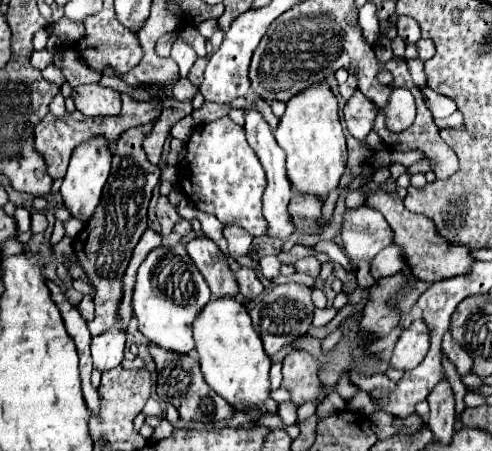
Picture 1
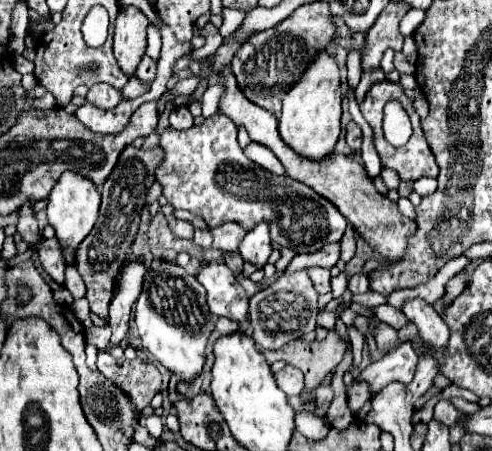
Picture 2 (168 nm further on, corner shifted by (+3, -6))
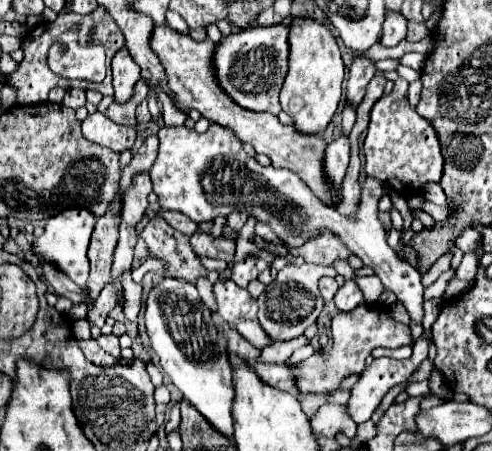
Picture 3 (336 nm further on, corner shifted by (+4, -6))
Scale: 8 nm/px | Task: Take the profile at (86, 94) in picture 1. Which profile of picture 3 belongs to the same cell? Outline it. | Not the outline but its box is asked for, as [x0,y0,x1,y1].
[82,111,136,153]

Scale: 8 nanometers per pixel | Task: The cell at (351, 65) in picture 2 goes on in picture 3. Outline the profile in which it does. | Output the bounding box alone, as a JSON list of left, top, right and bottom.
[342,105,356,136]

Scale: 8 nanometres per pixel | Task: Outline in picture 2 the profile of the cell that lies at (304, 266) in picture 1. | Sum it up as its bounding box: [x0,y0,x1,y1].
[307,267,331,295]

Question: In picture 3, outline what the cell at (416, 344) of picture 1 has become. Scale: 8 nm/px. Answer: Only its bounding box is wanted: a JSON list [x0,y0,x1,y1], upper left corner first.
[346,333,432,425]

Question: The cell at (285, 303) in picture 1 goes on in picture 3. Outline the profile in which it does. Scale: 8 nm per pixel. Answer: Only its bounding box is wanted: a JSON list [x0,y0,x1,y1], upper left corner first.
[256,265,336,341]

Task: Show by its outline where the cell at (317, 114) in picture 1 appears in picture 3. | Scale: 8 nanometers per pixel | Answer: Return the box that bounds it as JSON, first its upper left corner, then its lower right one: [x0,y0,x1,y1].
[280,17,344,133]

